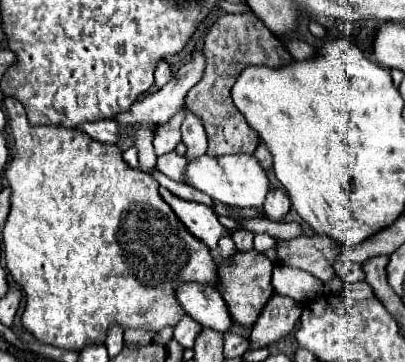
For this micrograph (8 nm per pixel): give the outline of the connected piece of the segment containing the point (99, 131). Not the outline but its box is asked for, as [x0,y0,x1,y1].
[80,121,120,143]

